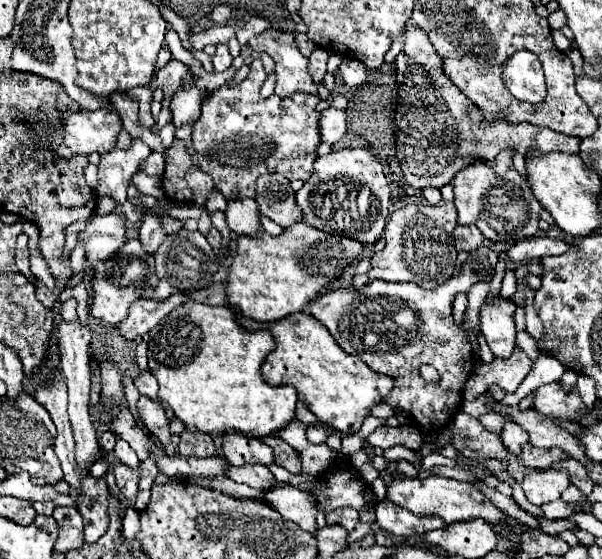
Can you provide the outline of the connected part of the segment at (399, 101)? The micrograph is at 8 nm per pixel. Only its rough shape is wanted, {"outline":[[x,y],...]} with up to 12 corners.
{"outline":[[405,26],[395,78],[345,92],[337,148],[403,184],[443,188],[503,150],[581,140],[479,106]]}

